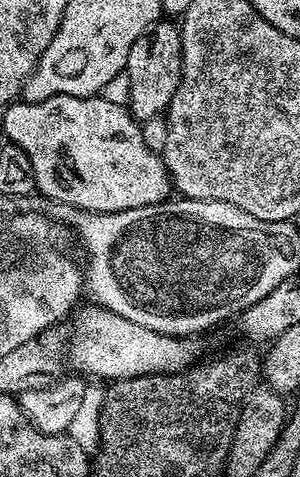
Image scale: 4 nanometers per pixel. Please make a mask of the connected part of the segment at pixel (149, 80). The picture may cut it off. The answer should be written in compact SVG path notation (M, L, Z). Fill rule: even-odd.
M163 23L152 24L145 34L141 34L141 38L137 38L137 42L133 42L133 50L129 50L125 69L129 78L129 111L140 122L154 116L163 116L181 82L181 34L176 25Z

